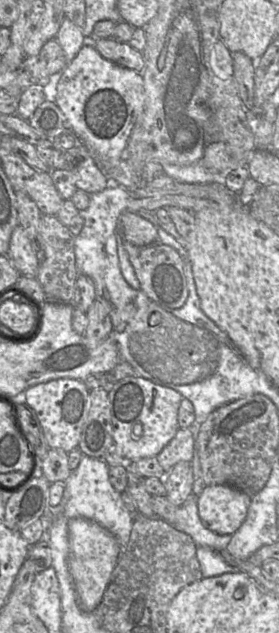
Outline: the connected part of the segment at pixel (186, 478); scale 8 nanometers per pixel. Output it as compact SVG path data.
M178 462L169 472L165 472L166 496L176 506L182 506L192 494L194 477L190 462Z

